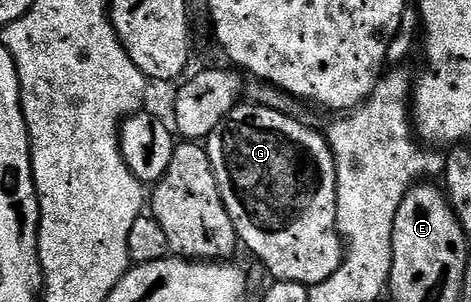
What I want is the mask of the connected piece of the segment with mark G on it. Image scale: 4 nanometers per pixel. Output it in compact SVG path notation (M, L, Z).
M238 103L228 114L221 119L221 125L207 138L207 151L211 158L211 166L215 170L215 182L219 186L219 194L227 206L227 214L231 214L231 222L237 231L237 239L245 244L261 259L261 264L273 275L274 281L286 280L287 282L299 282L306 286L312 286L319 282L327 282L335 270L345 261L345 246L341 238L341 231L337 229L337 175L335 174L335 158L329 149L329 141L321 136L313 128L300 124L293 116L280 112L277 108L268 108L265 104Z

